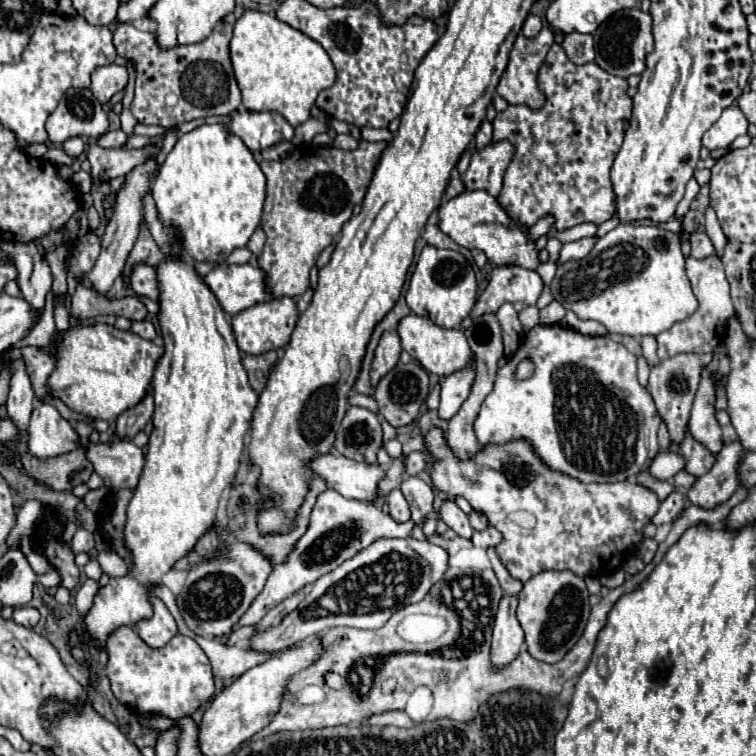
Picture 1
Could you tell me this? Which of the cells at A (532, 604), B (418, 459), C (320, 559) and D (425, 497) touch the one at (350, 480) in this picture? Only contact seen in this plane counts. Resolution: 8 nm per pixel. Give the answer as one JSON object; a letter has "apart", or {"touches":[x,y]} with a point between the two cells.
{"A":"apart","B":"apart","C":{"touches":[349,498]},"D":"apart"}

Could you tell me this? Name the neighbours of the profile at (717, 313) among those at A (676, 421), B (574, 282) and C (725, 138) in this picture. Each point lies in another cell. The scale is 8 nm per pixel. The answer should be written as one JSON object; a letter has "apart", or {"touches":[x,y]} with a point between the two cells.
{"A":{"touches":[679,353]},"B":{"touches":[693,294]},"C":"apart"}

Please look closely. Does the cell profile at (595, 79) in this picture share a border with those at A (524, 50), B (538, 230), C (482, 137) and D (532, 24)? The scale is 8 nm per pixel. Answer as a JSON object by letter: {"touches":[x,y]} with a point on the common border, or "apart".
{"A":{"touches":[537,85]},"B":{"touches":[542,218]},"C":{"touches":[493,132]},"D":"apart"}

